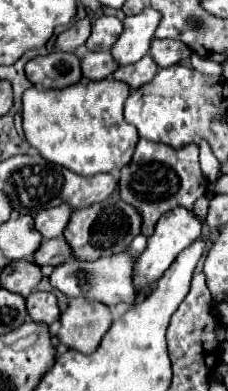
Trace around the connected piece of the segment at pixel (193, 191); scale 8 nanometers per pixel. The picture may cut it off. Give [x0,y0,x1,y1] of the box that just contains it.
[119,139,207,235]

